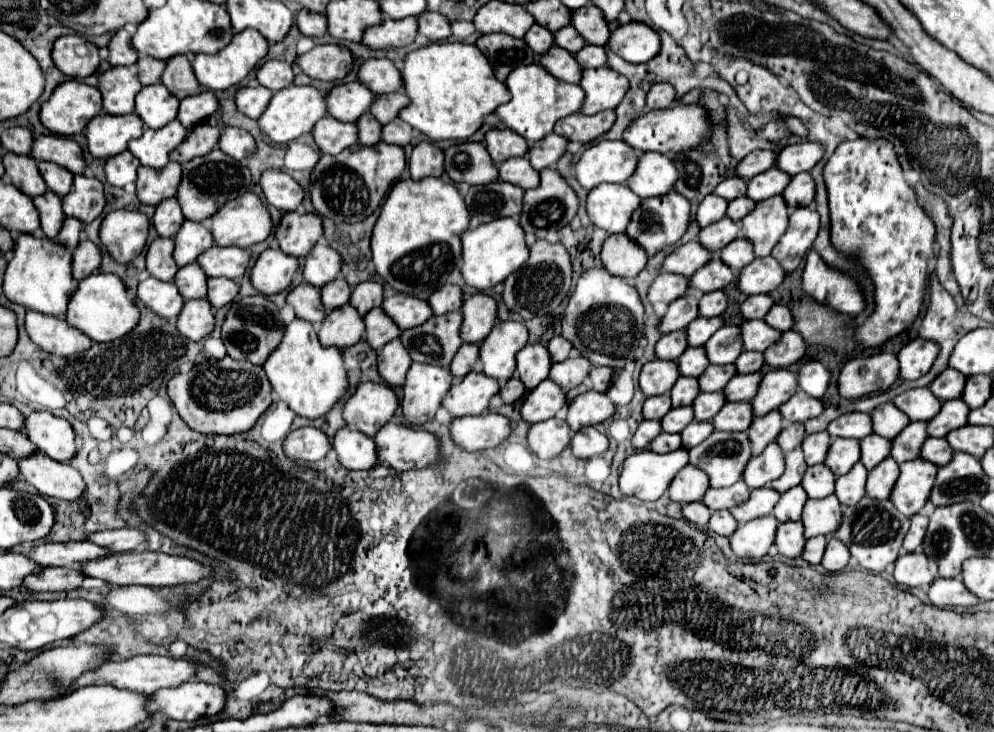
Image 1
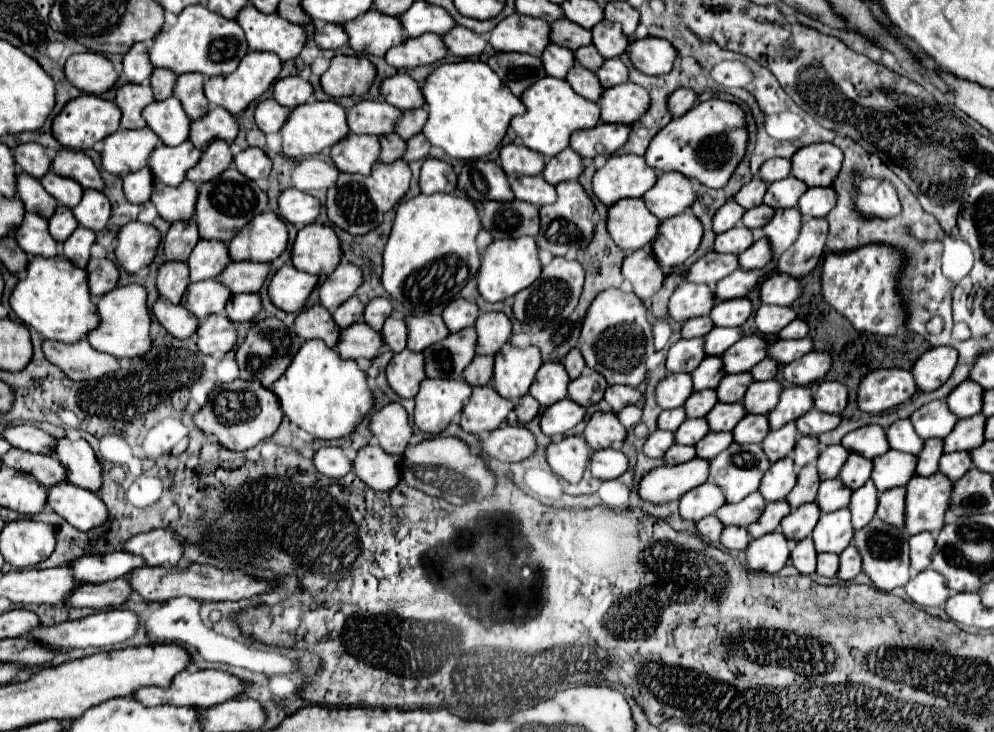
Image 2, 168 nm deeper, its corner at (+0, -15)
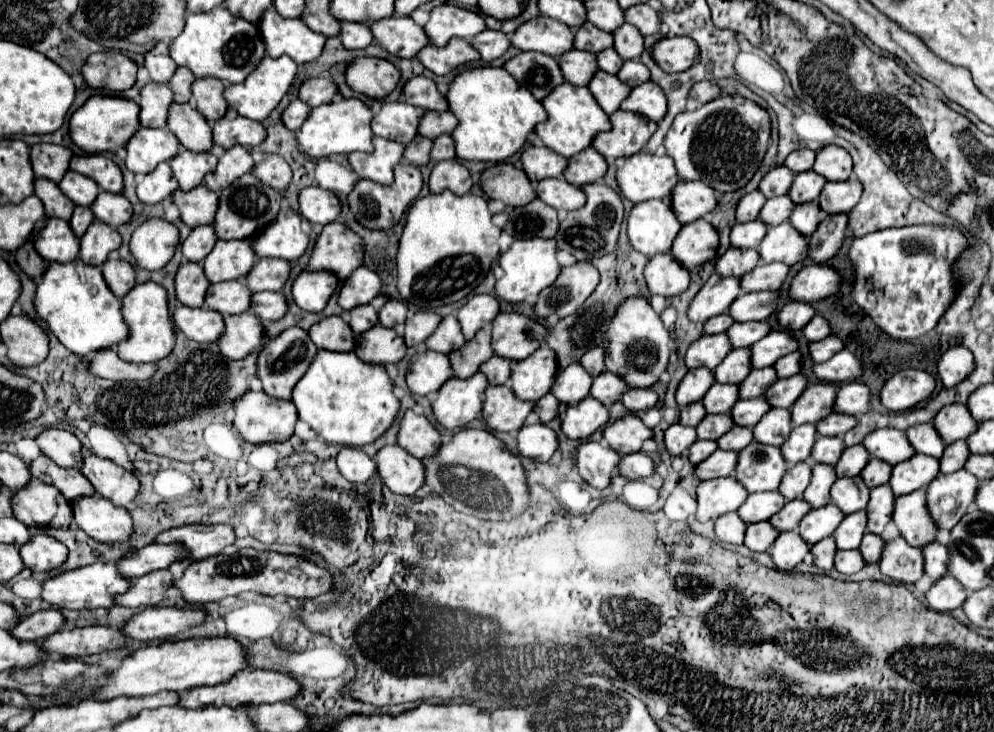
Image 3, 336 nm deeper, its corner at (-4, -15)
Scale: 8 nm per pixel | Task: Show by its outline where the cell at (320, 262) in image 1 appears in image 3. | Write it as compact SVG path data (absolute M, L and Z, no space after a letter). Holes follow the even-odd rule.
M357 268L345 282L339 292L339 306L351 310L361 304L369 304L381 292L381 278L369 268Z

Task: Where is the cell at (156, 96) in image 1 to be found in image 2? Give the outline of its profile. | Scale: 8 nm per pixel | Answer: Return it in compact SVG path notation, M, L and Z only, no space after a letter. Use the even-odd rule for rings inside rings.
M175 96L161 102L151 102L147 108L143 108L143 118L167 146L179 146L189 136L191 120L183 112L181 102Z

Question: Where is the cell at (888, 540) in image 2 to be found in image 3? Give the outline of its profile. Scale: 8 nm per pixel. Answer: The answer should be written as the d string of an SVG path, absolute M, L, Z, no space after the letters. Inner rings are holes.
M901 536L887 540L881 556L881 572L893 582L911 584L923 576L923 552L909 546Z

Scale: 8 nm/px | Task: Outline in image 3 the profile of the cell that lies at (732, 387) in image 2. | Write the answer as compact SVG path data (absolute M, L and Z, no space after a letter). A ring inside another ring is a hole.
M761 368L753 370L739 386L739 396L741 398L759 398L767 392L767 388L777 380L775 368Z

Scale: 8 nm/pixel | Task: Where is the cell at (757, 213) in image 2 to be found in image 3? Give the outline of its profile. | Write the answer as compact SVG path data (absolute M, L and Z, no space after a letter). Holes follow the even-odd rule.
M787 194L779 196L779 198L771 198L763 206L759 218L769 226L777 226L777 224L783 224L785 220L789 220L793 208L795 208L795 202Z

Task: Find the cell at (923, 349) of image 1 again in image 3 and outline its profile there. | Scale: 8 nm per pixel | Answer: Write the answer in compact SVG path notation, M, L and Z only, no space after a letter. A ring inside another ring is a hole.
M965 346L949 348L937 364L939 378L943 380L943 386L947 386L947 388L965 380L973 372L973 368L975 368L975 358L973 358L971 350L967 350Z

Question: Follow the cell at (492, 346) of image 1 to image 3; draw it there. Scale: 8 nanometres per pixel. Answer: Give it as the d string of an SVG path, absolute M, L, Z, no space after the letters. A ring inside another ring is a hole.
M543 346L529 358L513 364L513 374L509 384L517 398L537 402L551 390L557 370L559 366L555 360L555 352Z

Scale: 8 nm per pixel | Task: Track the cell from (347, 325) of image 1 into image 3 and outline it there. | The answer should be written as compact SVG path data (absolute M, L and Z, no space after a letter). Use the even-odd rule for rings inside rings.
M373 326L371 330L355 336L355 342L355 354L373 364L397 364L407 354L403 336L383 326Z

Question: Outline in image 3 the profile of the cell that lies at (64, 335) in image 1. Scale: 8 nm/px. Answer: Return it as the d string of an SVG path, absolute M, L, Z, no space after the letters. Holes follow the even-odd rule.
M113 348L93 354L89 370L107 380L149 380L155 374L157 364L133 364L117 356Z

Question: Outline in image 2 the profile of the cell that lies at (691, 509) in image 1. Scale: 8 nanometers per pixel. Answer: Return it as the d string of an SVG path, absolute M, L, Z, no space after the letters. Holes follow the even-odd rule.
M707 516L707 518L699 520L699 522L695 522L695 526L697 526L697 532L703 538L707 538L709 542L717 542L719 540L719 534L723 530L723 524L715 516Z

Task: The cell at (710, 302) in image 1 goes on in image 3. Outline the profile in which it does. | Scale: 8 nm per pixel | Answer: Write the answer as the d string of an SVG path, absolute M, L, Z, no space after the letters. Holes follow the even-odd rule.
M753 292L753 294L743 294L739 296L731 308L729 308L729 314L733 316L735 322L749 322L749 320L767 320L775 308L777 308L777 302L779 302L779 292Z

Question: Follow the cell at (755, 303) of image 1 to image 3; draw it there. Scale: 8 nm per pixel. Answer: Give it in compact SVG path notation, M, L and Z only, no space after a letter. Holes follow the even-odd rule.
M791 302L791 304L783 306L783 310L777 314L781 328L791 330L791 332L805 328L813 316L815 316L815 308L811 304L803 304L803 302Z

